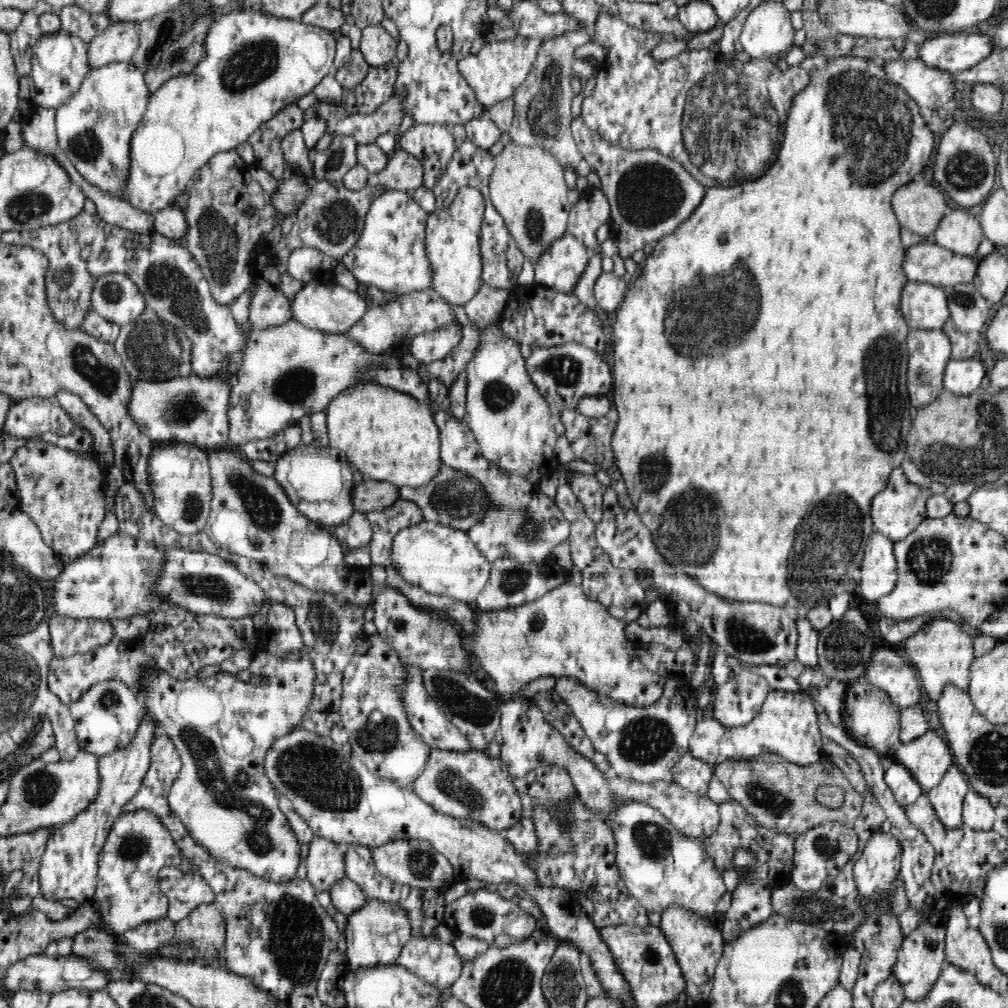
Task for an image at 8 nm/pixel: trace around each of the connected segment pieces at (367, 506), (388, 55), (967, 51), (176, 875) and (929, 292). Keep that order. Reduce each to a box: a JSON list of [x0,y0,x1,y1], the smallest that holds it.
[[351,480,400,511],[359,25,398,67],[917,32,993,74],[157,865,215,924],[901,281,950,329]]

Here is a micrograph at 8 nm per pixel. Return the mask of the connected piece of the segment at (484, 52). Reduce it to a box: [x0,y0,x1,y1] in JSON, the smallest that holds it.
[458,35,542,110]

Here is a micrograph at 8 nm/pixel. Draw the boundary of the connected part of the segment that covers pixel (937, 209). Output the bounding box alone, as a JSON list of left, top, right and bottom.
[892,180,945,239]

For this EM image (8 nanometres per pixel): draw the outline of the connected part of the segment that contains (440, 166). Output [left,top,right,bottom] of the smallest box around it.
[397,124,457,190]

